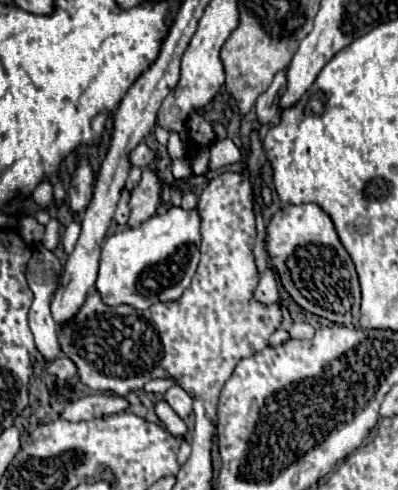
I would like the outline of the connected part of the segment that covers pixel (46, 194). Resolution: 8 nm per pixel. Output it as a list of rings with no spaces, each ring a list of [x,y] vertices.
[[[49,180],[41,182],[33,191],[32,196],[35,202],[47,209],[53,202],[53,184]]]

